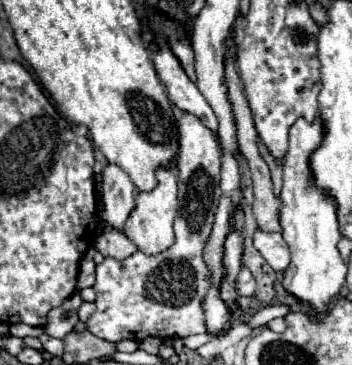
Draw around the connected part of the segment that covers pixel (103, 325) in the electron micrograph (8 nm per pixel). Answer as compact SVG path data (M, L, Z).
M181 112L179 132L179 216L175 218L175 244L157 256L135 252L125 260L105 258L97 266L97 282L93 286L97 292L97 310L87 320L87 328L91 334L107 342L119 342L125 338L143 340L149 336L185 338L205 332L201 300L209 288L209 268L203 262L203 246L209 238L221 196L221 154L213 132L197 116Z

